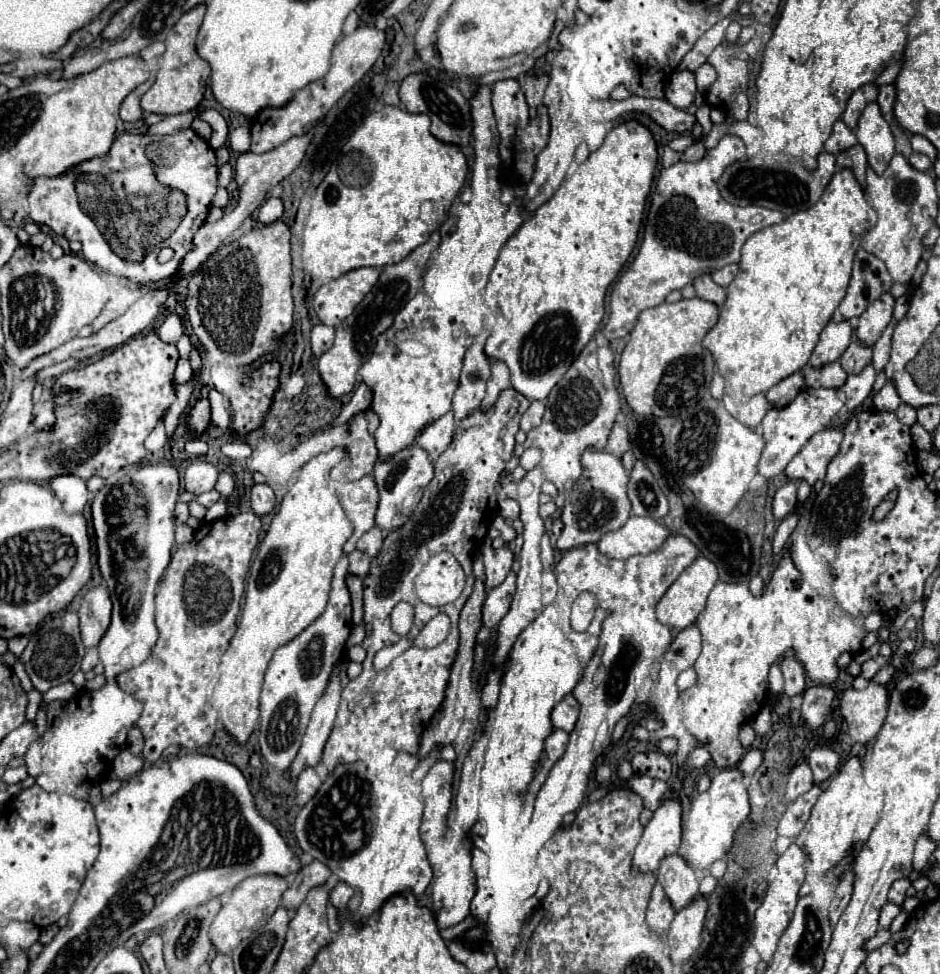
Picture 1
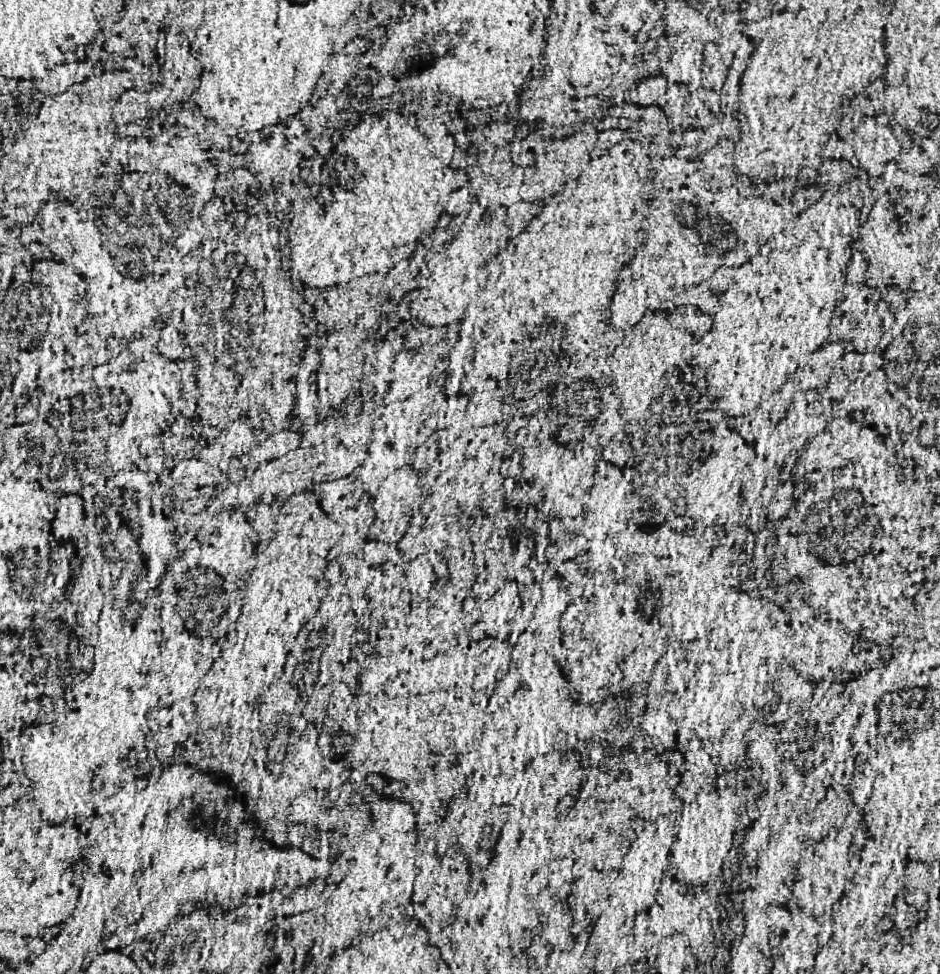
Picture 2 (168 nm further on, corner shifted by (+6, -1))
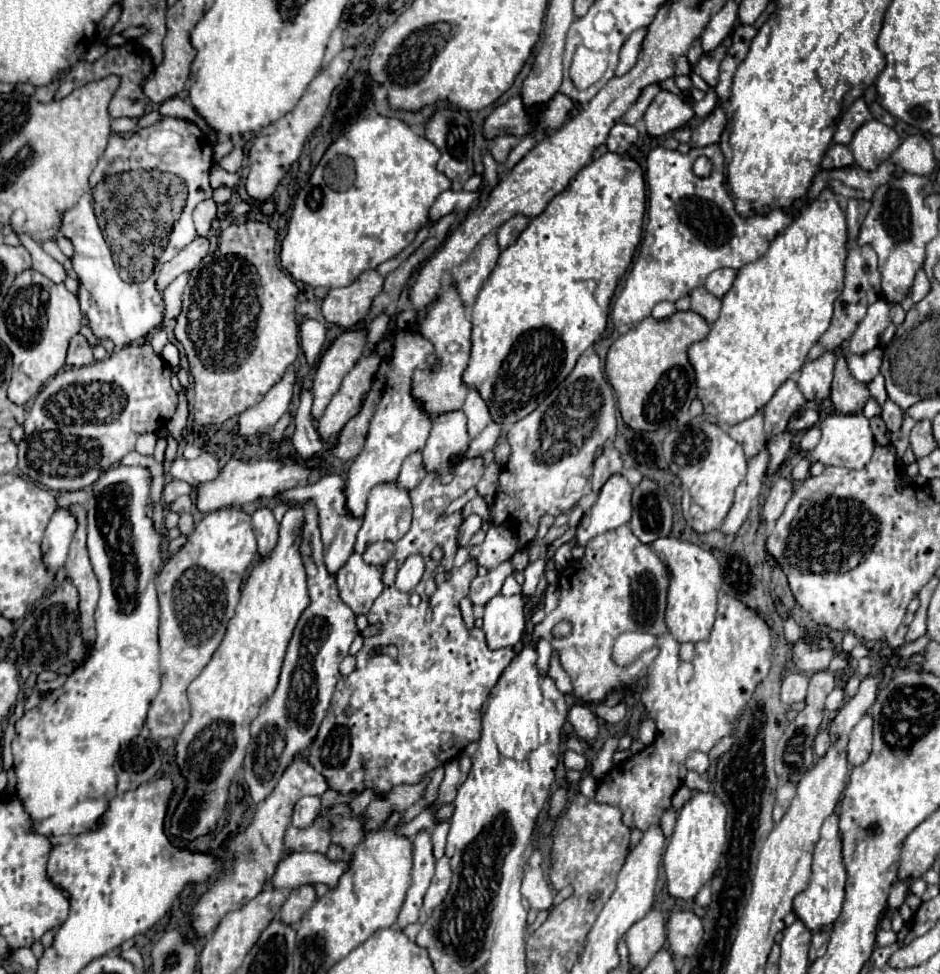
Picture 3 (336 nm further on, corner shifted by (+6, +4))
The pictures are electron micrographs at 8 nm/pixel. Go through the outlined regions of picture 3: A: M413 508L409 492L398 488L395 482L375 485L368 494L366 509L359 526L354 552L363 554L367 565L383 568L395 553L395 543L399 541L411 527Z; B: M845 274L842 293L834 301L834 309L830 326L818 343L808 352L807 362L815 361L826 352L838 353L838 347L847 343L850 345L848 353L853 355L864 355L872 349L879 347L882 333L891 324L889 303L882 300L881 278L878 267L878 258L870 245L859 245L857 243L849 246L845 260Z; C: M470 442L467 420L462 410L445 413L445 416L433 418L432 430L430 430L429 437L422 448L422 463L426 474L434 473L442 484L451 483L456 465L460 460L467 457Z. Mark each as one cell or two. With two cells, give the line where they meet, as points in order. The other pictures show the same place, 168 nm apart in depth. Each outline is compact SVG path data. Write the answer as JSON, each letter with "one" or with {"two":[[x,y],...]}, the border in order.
{"A":{"two":[[394,544],[390,540],[376,541],[370,544],[363,553]]},"B":{"two":[[881,298],[875,300],[866,309],[865,314],[847,343]]},"C":"one"}

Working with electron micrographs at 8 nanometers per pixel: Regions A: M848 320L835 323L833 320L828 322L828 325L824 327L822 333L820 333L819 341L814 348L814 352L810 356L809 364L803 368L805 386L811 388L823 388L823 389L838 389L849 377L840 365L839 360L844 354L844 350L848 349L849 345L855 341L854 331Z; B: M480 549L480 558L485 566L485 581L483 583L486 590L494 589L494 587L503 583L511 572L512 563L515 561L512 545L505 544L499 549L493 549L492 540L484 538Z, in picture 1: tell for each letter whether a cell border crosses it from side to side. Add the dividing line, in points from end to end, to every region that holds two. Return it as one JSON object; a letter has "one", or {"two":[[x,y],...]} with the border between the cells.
{"A":{"two":[[838,361],[833,360],[820,368],[809,365]]},"B":"one"}

